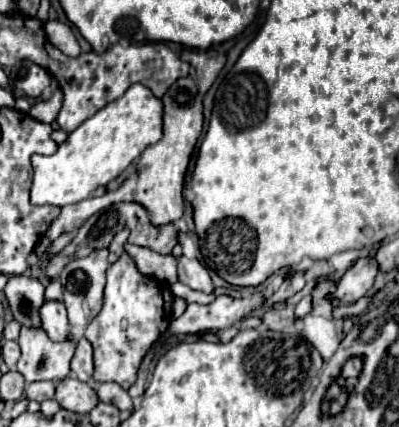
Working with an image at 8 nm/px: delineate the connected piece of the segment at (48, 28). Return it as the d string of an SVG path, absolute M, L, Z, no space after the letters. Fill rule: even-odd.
M49 21L45 25L45 35L47 35L47 41L53 47L57 47L61 53L65 53L67 57L77 57L81 53L71 27L67 27L65 23L61 23L61 21Z

